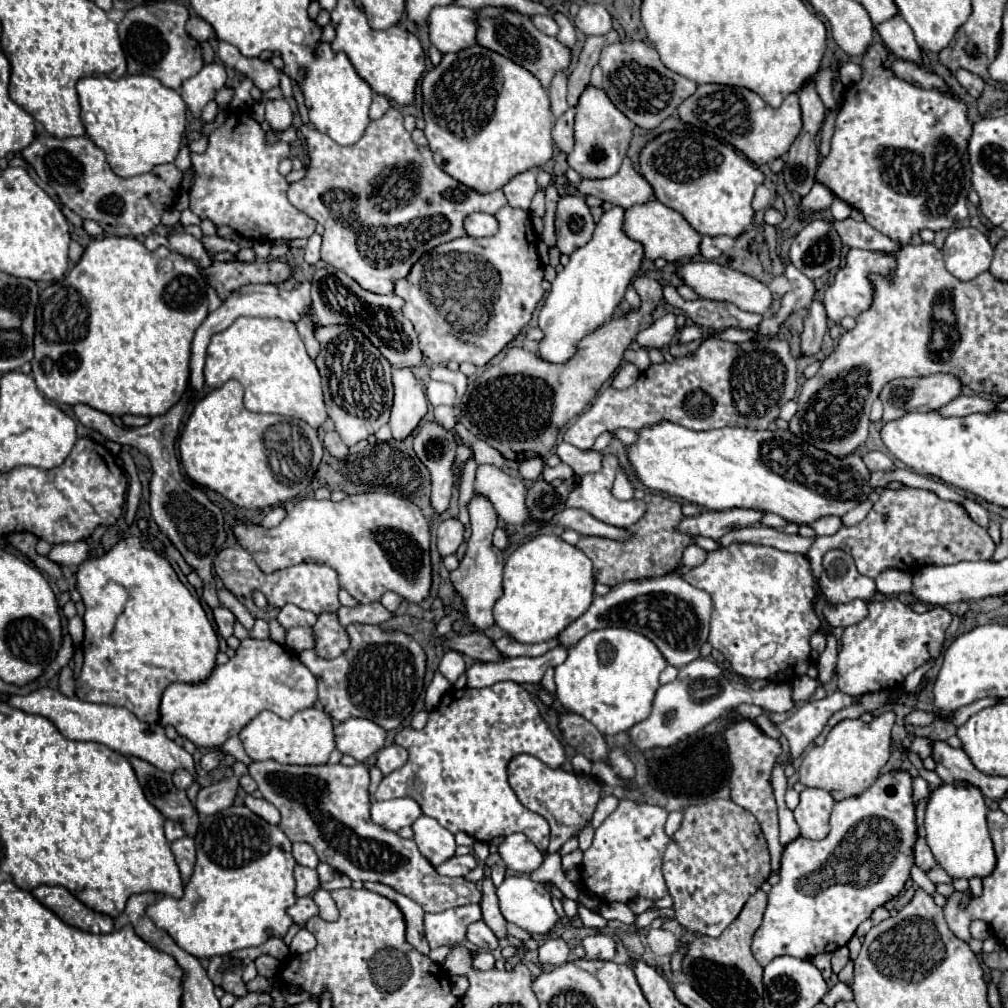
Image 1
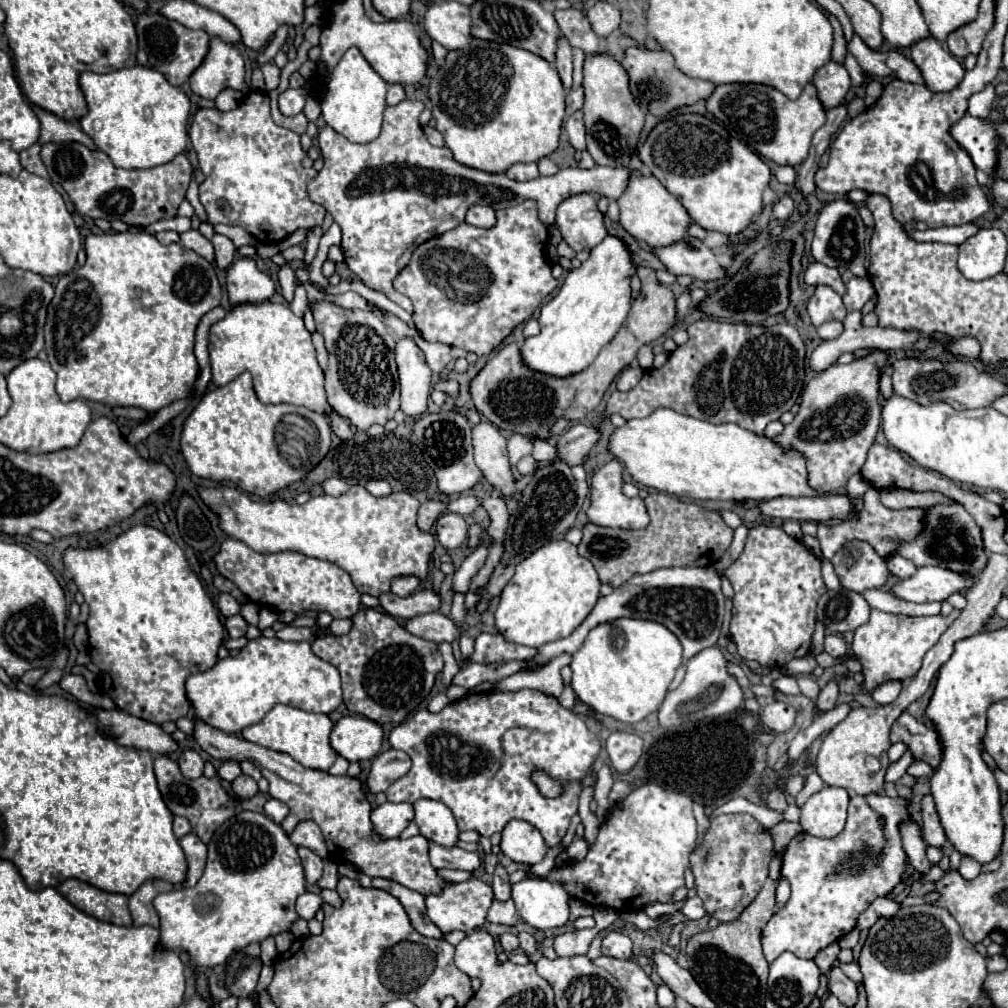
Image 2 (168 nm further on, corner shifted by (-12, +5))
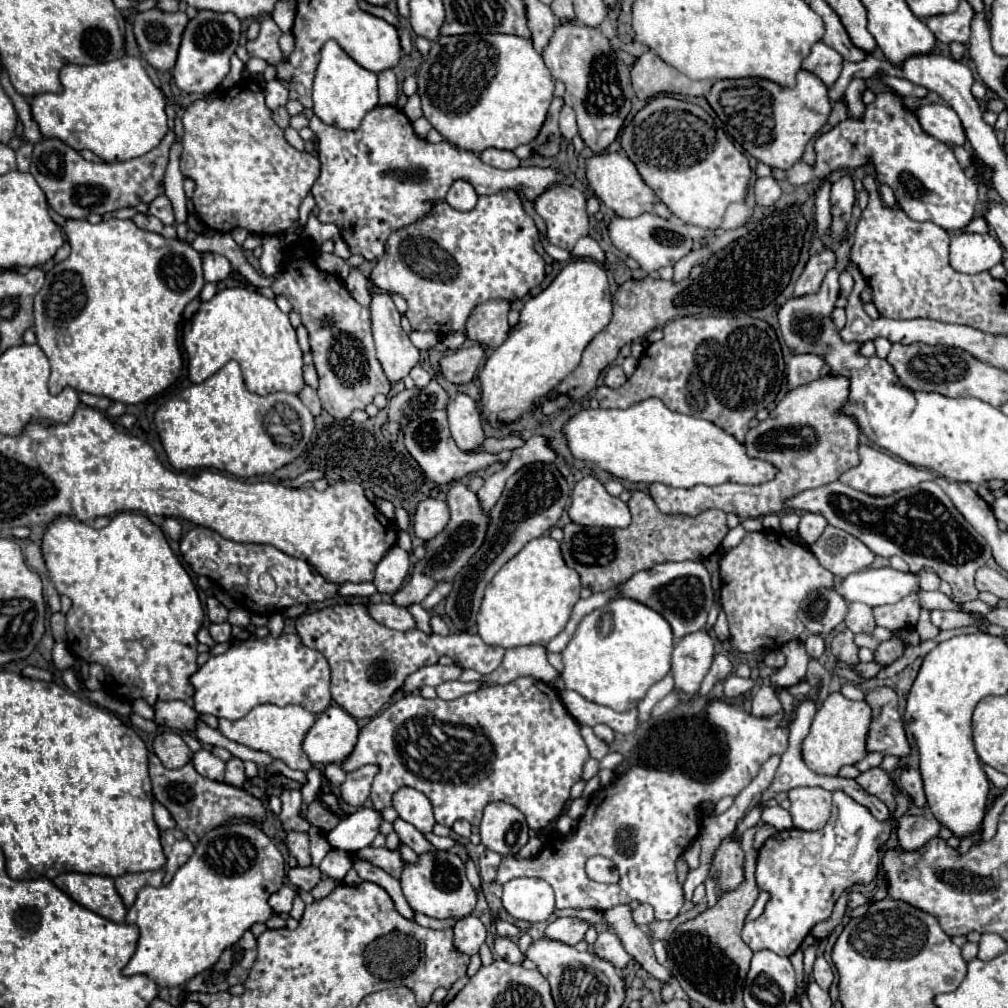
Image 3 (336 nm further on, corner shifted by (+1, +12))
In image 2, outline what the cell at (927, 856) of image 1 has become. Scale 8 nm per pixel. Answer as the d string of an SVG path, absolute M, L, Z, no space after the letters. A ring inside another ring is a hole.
M925 796L923 802L921 802L921 808L923 808L923 834L925 834L925 840L935 848L943 848L947 844L947 838L945 838L941 822L939 822L939 816L935 812L933 798Z

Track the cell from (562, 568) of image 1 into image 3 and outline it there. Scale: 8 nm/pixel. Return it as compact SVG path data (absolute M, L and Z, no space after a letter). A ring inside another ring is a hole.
M550 535L532 539L514 555L488 583L482 607L476 617L478 635L488 645L504 649L524 645L548 645L560 631L564 631L572 607L580 599L580 579L576 571L566 567L560 543Z

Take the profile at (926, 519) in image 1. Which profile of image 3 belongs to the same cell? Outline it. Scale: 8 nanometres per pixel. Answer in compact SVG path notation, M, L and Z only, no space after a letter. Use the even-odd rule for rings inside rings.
M802 513L796 533L798 533L798 537L802 541L812 545L818 539L818 535L822 535L824 527L826 527L826 521L822 521L822 515L818 515L818 513Z

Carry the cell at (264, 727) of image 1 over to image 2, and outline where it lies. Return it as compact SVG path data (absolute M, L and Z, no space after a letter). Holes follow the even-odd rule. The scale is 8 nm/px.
M277 704L259 724L245 728L243 736L245 736L245 740L255 742L259 746L265 746L265 748L271 748L277 752L285 752L307 768L329 770L337 758L337 752L333 750L333 746L329 742L331 730L333 730L333 722L327 714L311 714L311 712L299 710L299 708L293 708L293 706Z

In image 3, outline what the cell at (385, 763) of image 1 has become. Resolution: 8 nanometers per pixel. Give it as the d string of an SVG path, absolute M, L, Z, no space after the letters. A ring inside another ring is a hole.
M366 765L366 767L360 767L358 771L348 773L346 781L340 785L340 799L346 805L362 807L370 795L372 779L376 773L378 773L378 767L374 767L374 765Z

